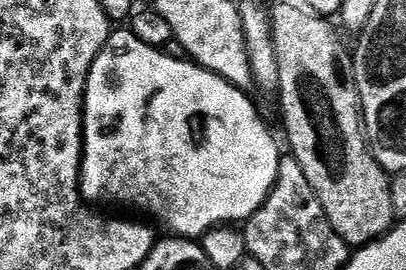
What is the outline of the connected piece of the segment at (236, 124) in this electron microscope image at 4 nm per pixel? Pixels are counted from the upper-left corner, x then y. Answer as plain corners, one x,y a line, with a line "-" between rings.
129,27
110,32
107,43
99,51
85,84
85,107
83,110
83,152
81,154
81,196
86,202
101,201
110,197
113,201
126,201
129,205
142,205
150,209
159,220
165,221
170,234
186,239
200,239
209,229
216,229
228,223
244,223
267,199
277,182
277,172
281,166
282,150
277,150
277,141
269,134
267,126
261,122
257,109
244,88
225,81
210,69
202,69
192,60
180,61
168,57
167,52
141,42

